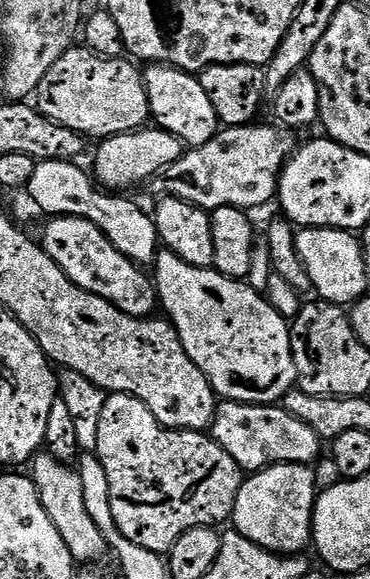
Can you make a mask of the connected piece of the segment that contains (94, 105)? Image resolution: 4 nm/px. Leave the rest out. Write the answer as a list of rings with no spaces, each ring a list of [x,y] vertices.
[[[75,45],[48,69],[44,81],[40,81],[36,92],[38,112],[94,141],[140,131],[151,118],[146,80],[137,66],[129,58],[105,59],[85,45]]]

